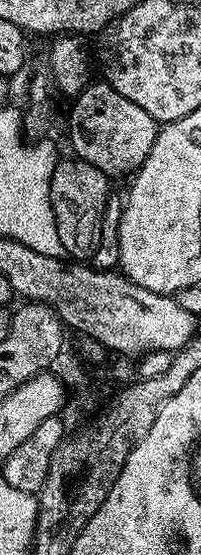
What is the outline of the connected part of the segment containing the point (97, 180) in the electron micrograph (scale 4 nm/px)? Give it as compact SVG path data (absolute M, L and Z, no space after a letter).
M77 159L59 160L51 179L51 205L55 212L56 229L59 232L63 251L74 259L88 259L96 251L100 231L102 230L102 213L107 201L111 200L111 182L92 163Z

